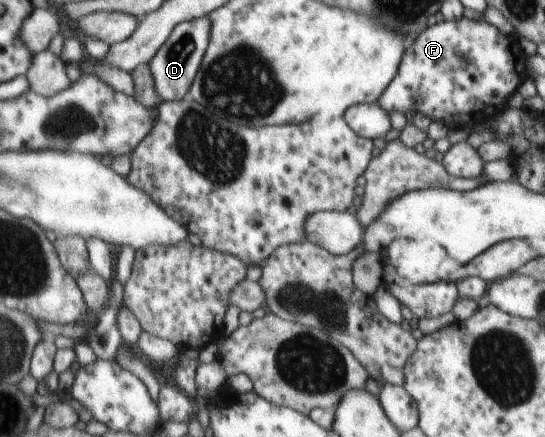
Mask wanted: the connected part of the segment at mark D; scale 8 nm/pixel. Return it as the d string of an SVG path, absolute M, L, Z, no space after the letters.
M209 17L184 21L175 27L169 39L148 64L153 89L162 102L179 101L189 96L189 89L201 69L209 43Z

